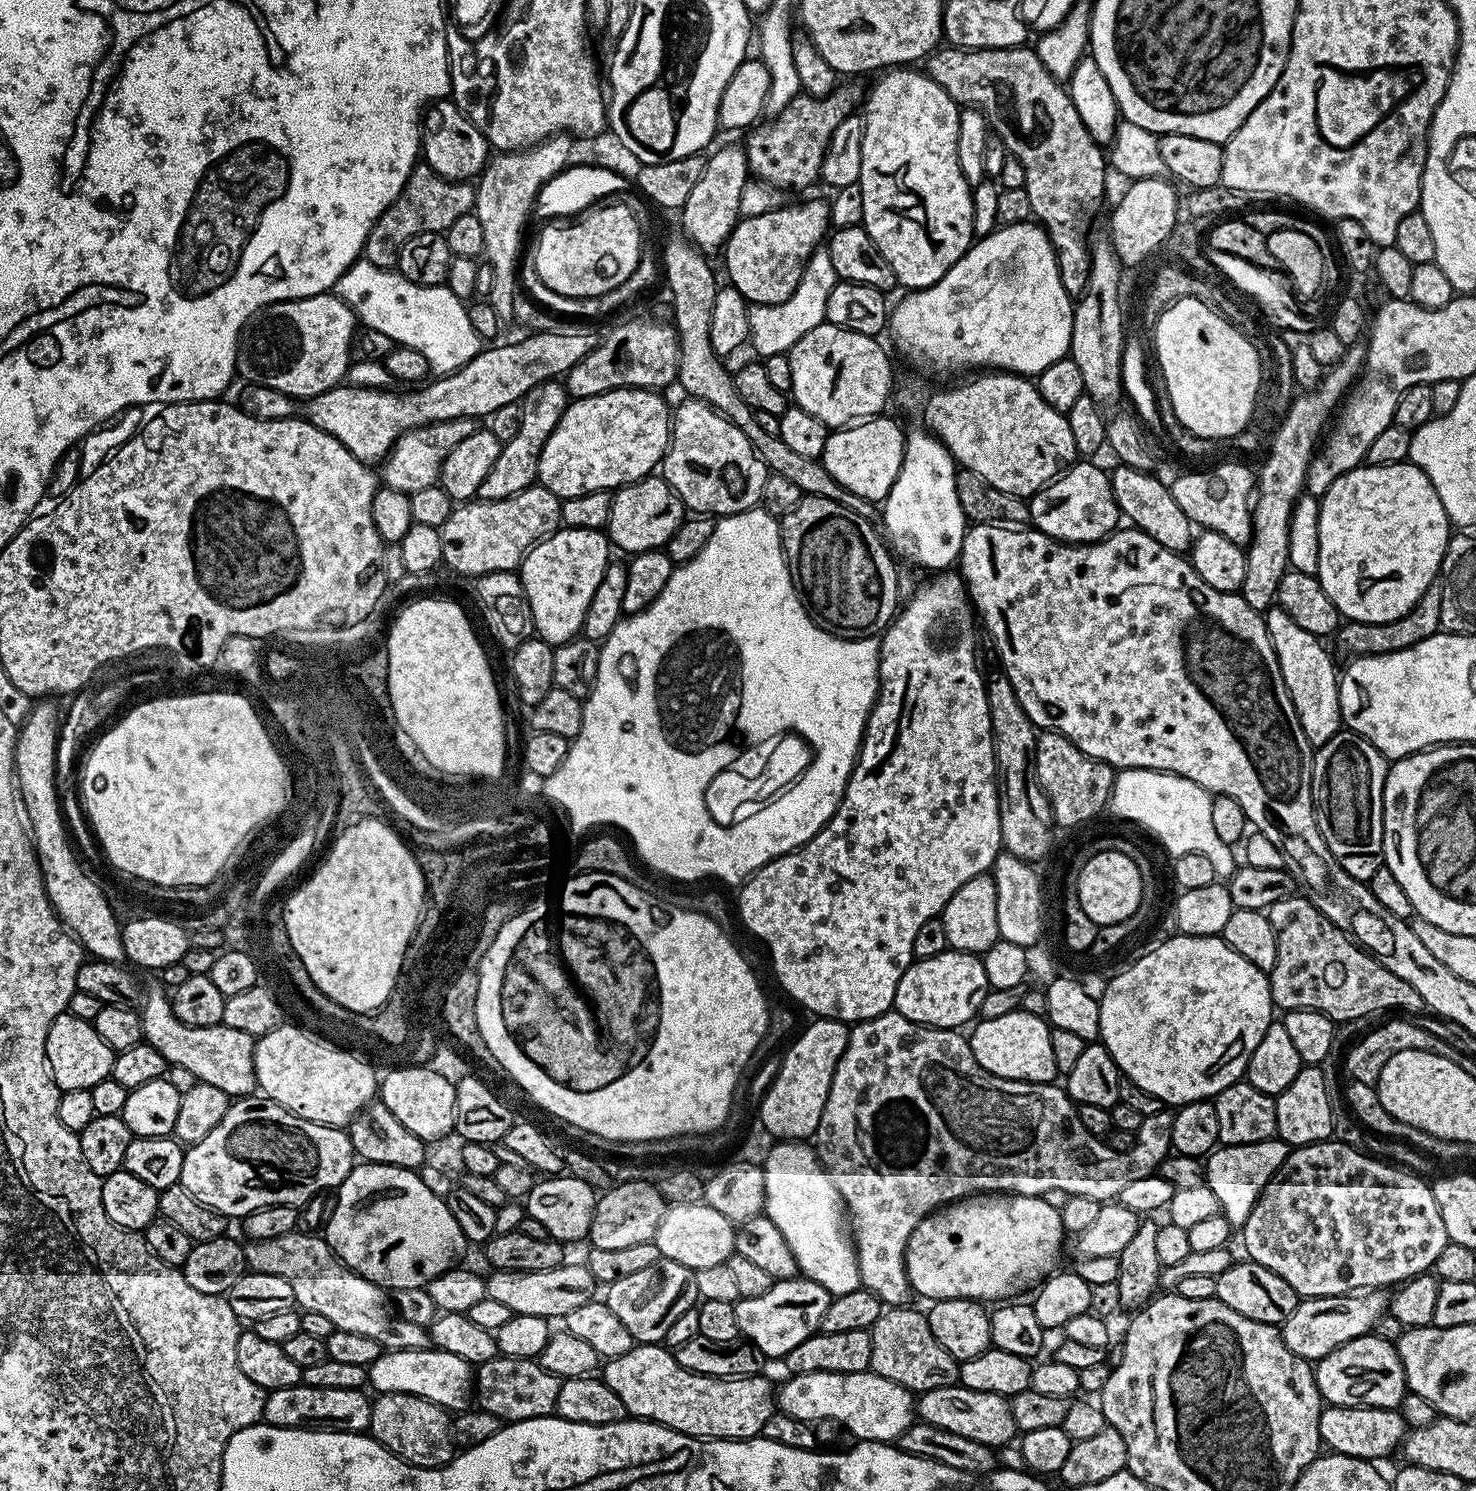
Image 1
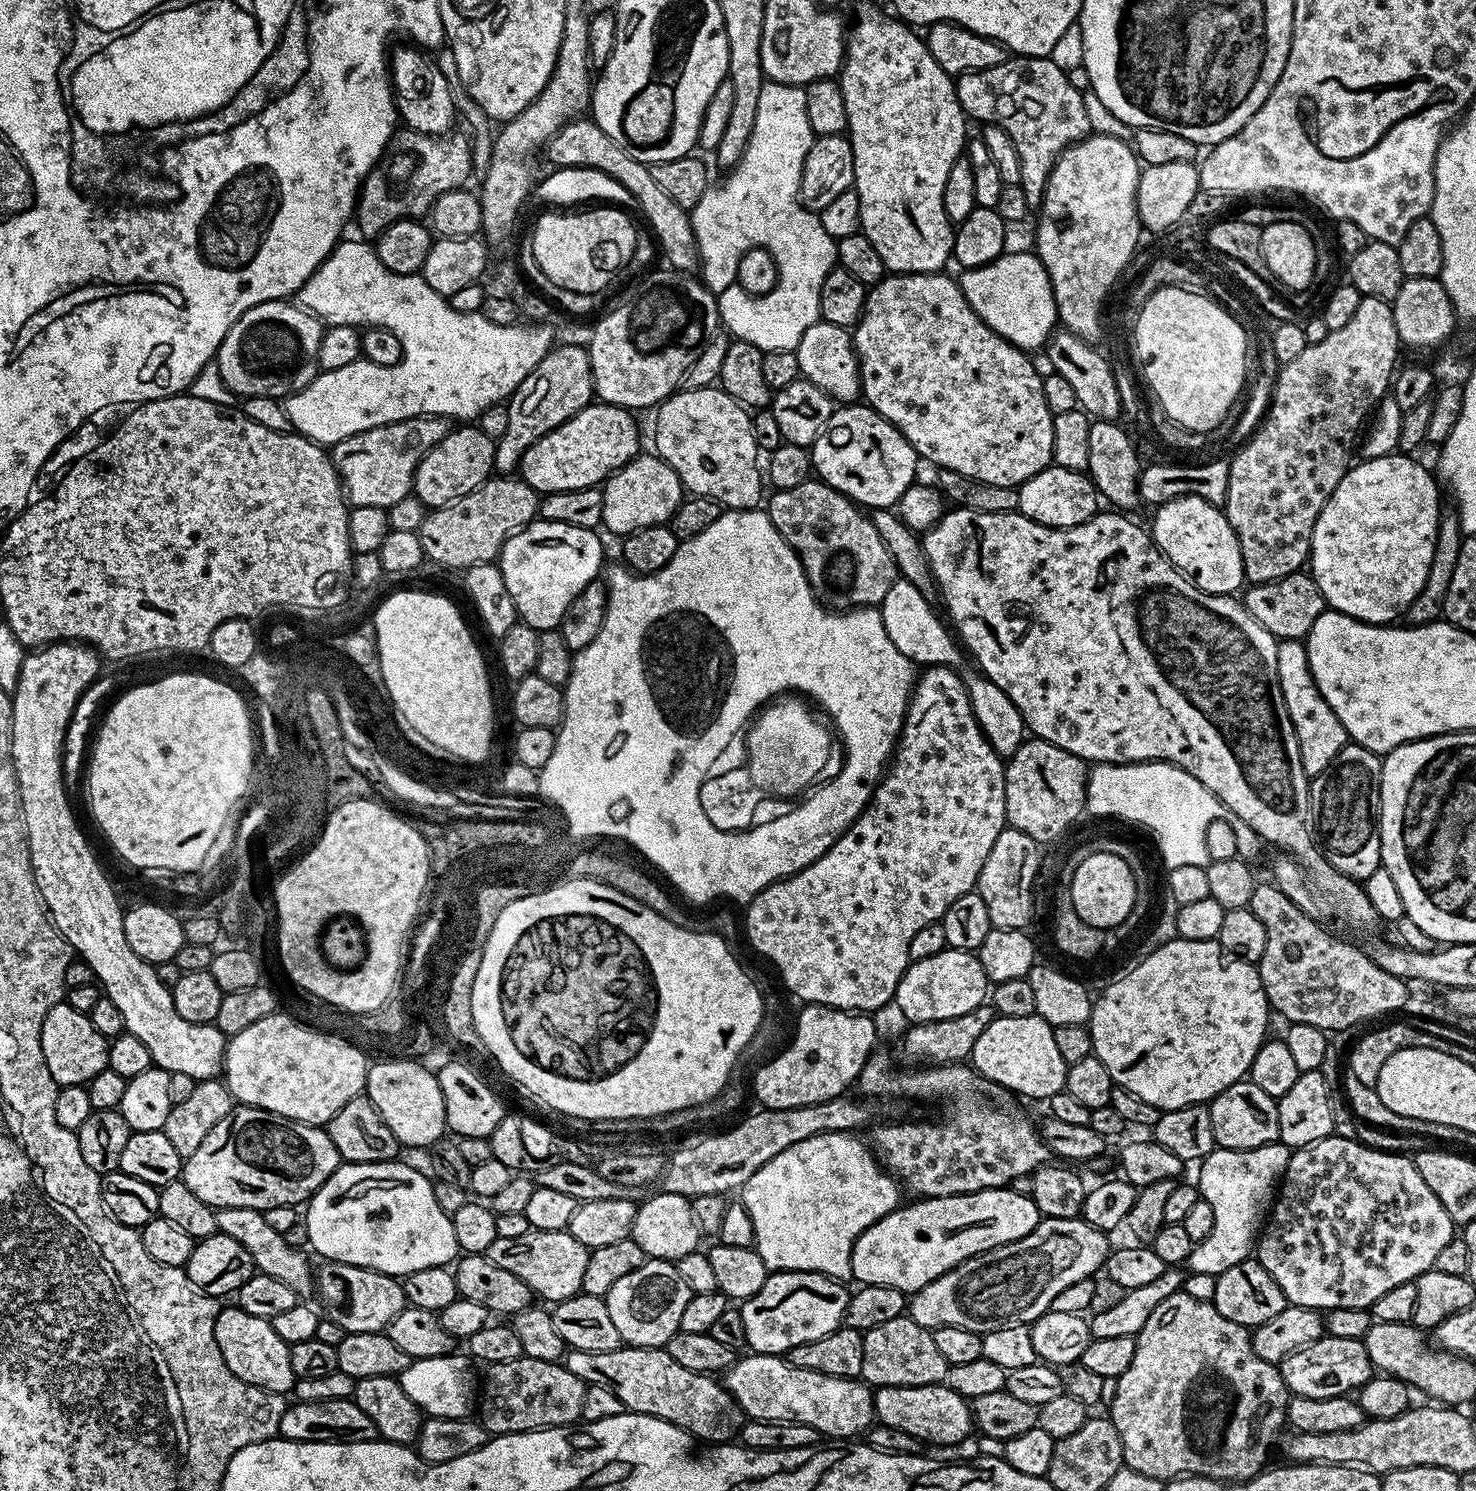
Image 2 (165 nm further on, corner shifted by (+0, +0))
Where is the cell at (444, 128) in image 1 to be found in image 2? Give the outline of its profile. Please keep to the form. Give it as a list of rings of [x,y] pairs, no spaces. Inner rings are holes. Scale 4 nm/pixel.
[[[407,46],[408,48],[396,48],[393,47],[390,52],[390,79],[392,81],[392,94],[396,102],[396,110],[401,121],[404,120],[409,129],[413,132],[421,132],[422,134],[430,134],[431,136],[442,136],[445,135],[453,127],[452,123],[457,123],[458,113],[456,107],[454,106],[454,98],[450,94],[450,86],[446,82],[446,78],[442,74],[442,70],[436,65],[435,59],[427,51],[421,50],[416,46]]]

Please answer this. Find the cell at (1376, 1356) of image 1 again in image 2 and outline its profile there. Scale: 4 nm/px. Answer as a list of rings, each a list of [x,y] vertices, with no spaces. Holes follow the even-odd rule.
[[[1327,1334],[1292,1352],[1278,1367],[1289,1393],[1319,1400],[1357,1391],[1374,1375],[1370,1354],[1366,1354],[1363,1340],[1334,1338]]]

